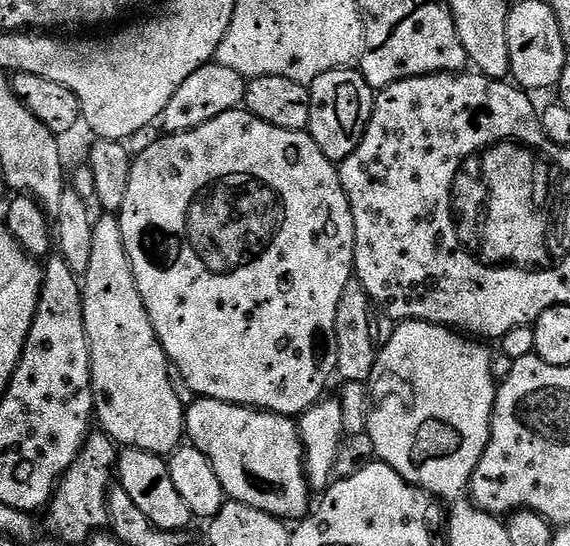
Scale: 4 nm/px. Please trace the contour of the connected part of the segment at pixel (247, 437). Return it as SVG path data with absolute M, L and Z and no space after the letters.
M201 397L185 408L189 446L208 457L227 500L252 505L283 521L298 521L311 510L312 492L304 470L302 432L289 415L259 411Z

